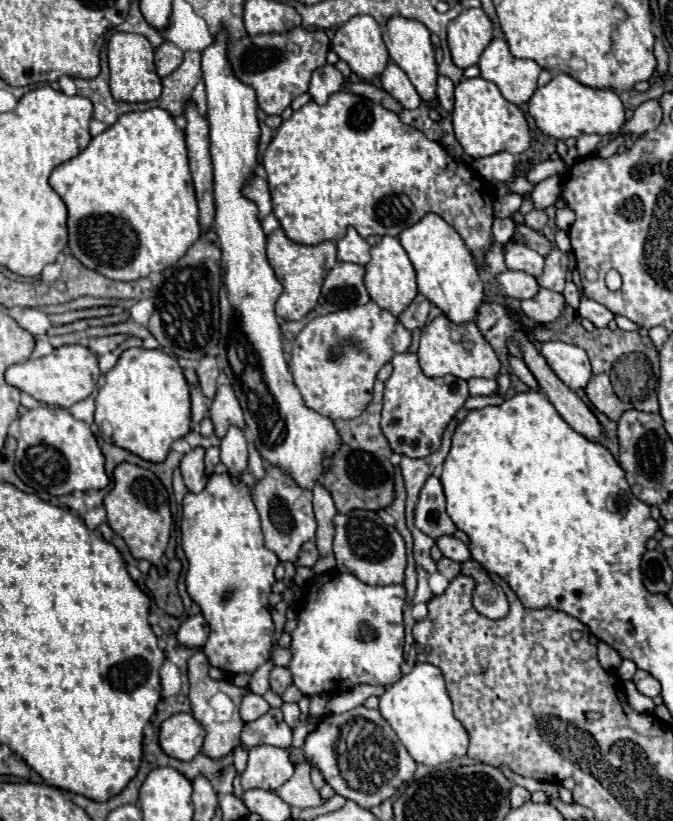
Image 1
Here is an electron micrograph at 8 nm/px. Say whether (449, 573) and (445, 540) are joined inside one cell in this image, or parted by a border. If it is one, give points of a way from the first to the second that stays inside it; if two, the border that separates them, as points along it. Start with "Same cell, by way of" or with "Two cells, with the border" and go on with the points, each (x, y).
Two cells, with the border (444, 557), (447, 557), (448, 559), (452, 559), (452, 561), (457, 561), (458, 563), (462, 564)

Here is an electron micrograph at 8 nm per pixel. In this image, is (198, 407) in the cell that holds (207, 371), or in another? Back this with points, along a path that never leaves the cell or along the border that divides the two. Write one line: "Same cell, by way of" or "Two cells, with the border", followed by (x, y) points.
Two cells, with the border (195, 369), (200, 382), (202, 393), (207, 397), (207, 400), (210, 401)

